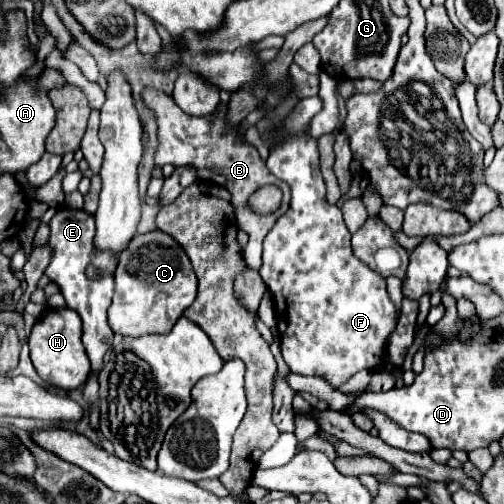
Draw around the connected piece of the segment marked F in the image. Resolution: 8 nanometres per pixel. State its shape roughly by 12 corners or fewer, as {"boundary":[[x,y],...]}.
{"boundary":[[319,97],[297,103],[267,167],[291,207],[259,273],[281,353],[339,387],[381,369],[397,321],[325,199]]}

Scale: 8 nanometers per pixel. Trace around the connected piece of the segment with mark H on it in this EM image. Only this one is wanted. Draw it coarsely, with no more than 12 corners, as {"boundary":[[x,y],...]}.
{"boundary":[[49,307],[31,329],[35,371],[61,391],[91,365],[81,319]]}

